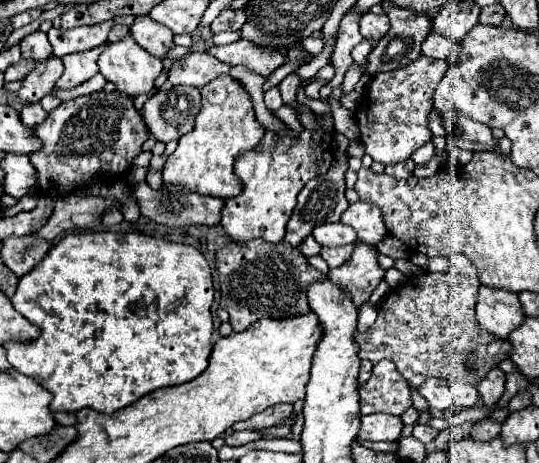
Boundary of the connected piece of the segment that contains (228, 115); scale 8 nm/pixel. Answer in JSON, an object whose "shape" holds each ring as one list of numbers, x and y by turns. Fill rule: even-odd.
{"shape":[[229,74,219,76,211,84,201,88,201,110,197,114,195,128,193,128,193,132,181,136,175,152,167,158,165,168,163,168,163,180,165,182,173,182,173,184,181,184,181,186,185,186,185,188,189,188,193,192,199,192,199,194,217,196,217,198,223,198,223,200,233,198,233,196,237,196,241,192,241,182,237,180,237,176,233,172,235,158,239,154,251,150,253,146,257,146,265,132,267,130,255,118,251,98,249,98,247,90,243,88,243,84,239,80,233,80]]}

